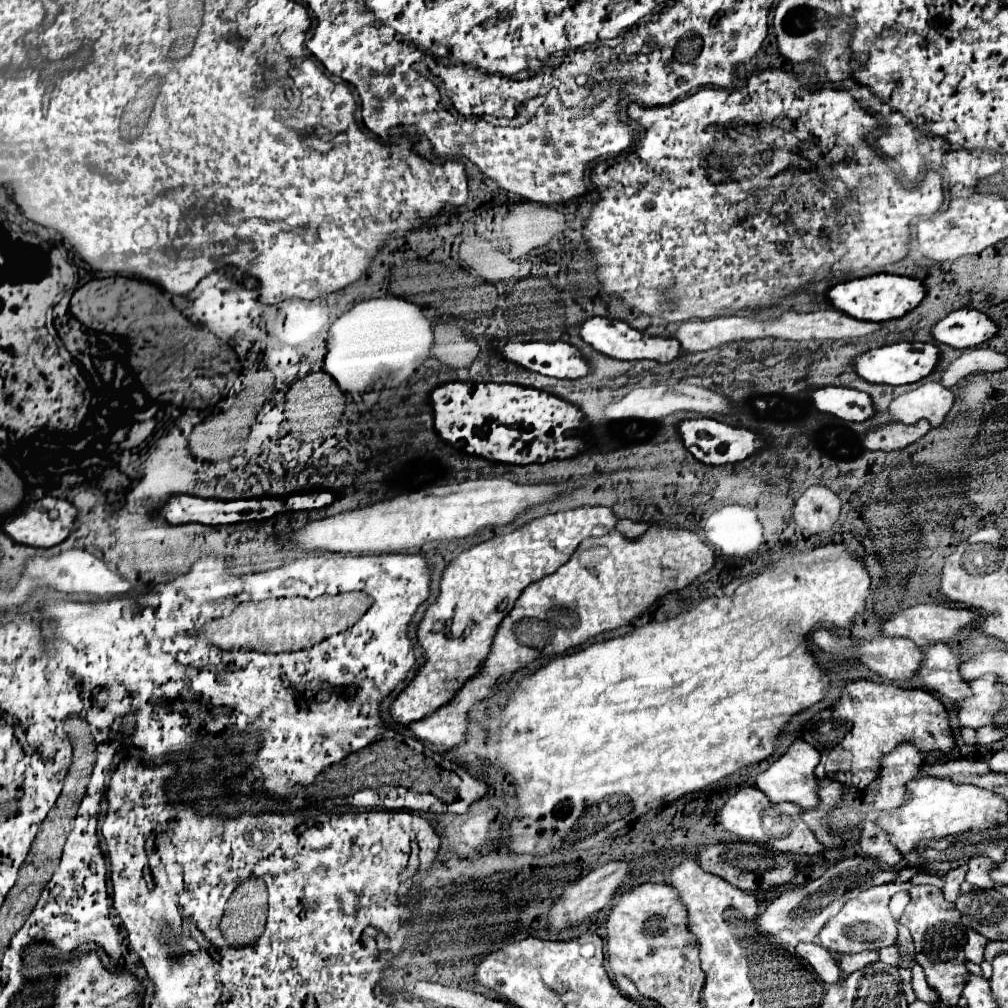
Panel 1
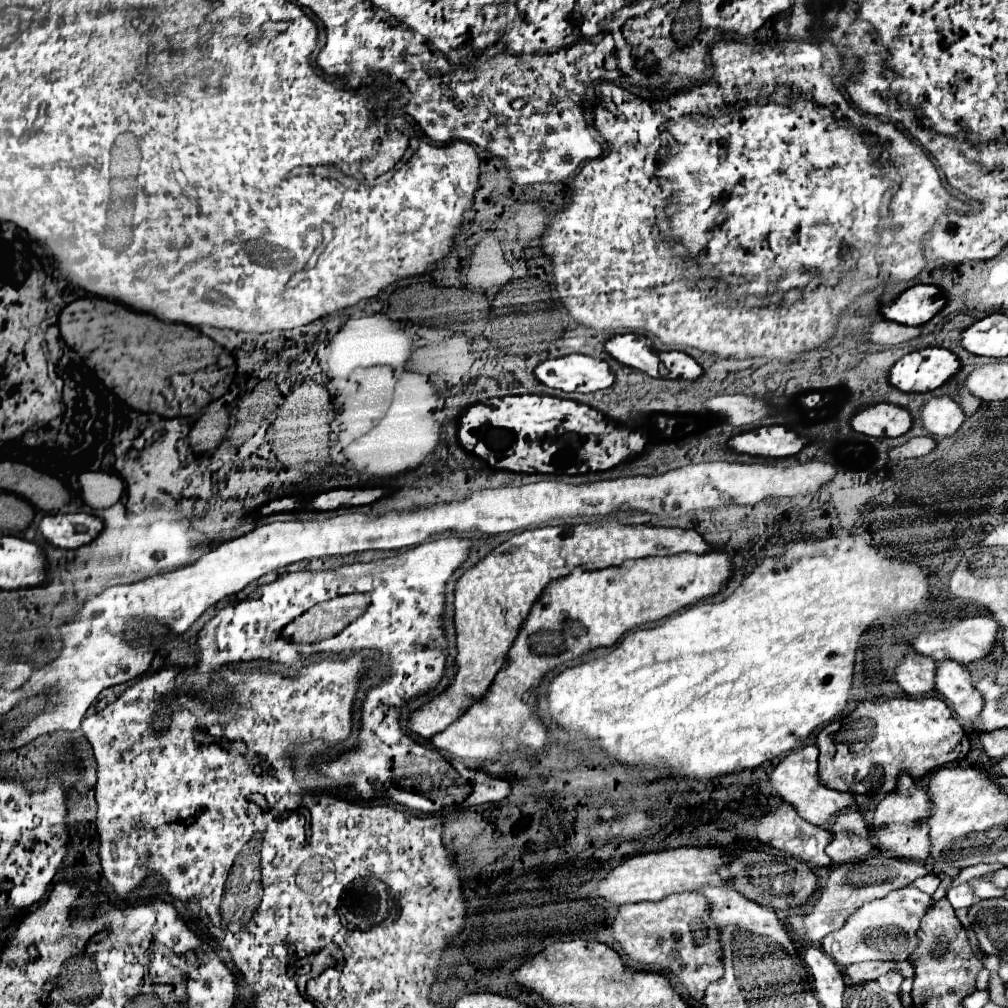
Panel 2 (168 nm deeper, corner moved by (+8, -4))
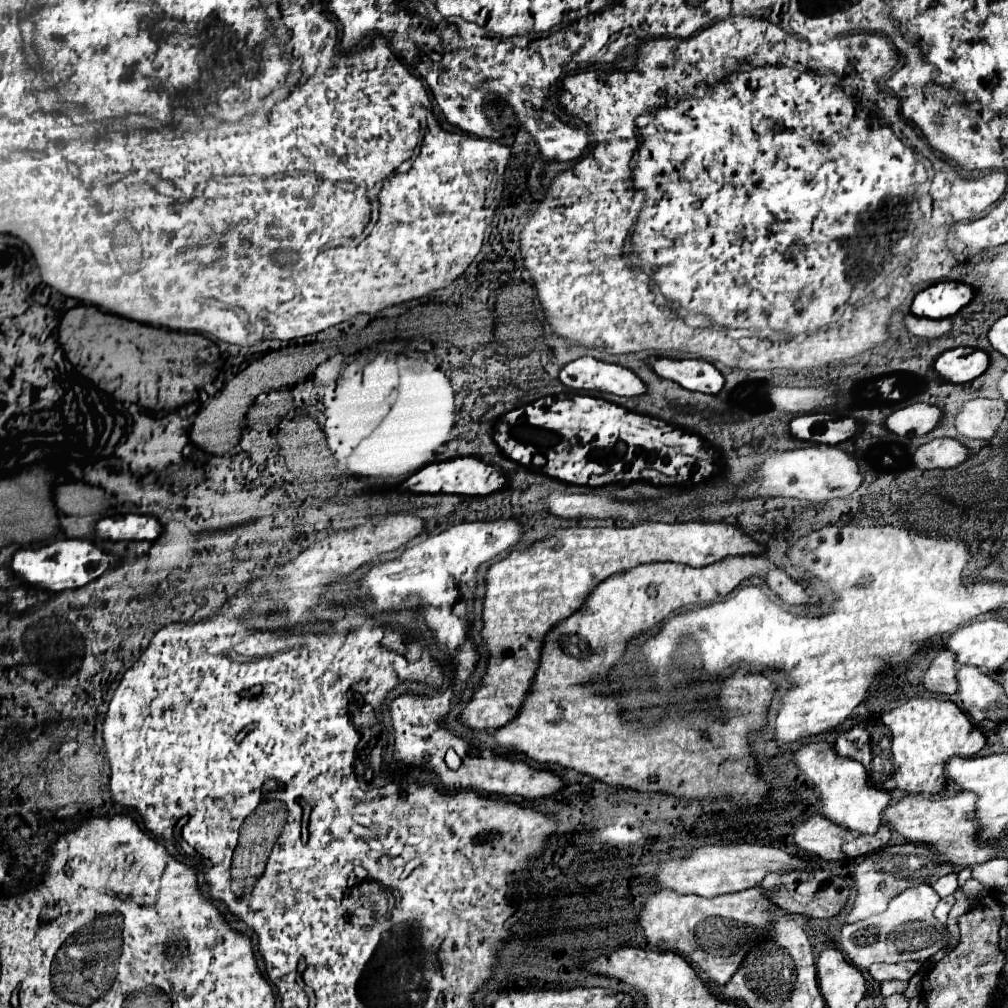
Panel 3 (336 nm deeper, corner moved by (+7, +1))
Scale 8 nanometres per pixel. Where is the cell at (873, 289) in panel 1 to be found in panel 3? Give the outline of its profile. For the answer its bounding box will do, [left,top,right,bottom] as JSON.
[911,281,973,319]

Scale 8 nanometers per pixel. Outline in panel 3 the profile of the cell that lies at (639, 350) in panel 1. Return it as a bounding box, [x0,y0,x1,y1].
[651,357,725,395]

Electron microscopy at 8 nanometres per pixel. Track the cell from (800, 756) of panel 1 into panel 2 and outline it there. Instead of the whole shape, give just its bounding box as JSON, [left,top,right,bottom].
[768,746,854,826]

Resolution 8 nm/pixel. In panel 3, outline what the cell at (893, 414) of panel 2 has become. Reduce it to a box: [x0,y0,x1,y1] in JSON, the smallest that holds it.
[887,403,943,437]

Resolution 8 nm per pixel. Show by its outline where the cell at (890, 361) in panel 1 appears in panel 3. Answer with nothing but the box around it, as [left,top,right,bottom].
[933,347,989,383]

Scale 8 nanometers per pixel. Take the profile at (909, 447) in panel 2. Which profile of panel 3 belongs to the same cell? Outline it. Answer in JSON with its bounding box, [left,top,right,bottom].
[913,439,971,469]

